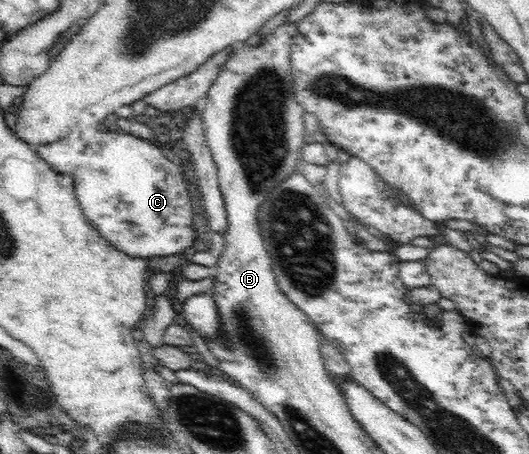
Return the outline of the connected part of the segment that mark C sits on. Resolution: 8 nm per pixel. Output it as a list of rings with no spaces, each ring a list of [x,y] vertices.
[[[115,134],[113,140],[101,146],[97,158],[93,158],[87,168],[73,172],[75,200],[86,216],[87,223],[95,228],[96,234],[107,239],[118,251],[135,258],[180,254],[193,246],[193,220],[196,218],[181,171],[177,164],[163,156],[157,146],[131,134]]]

